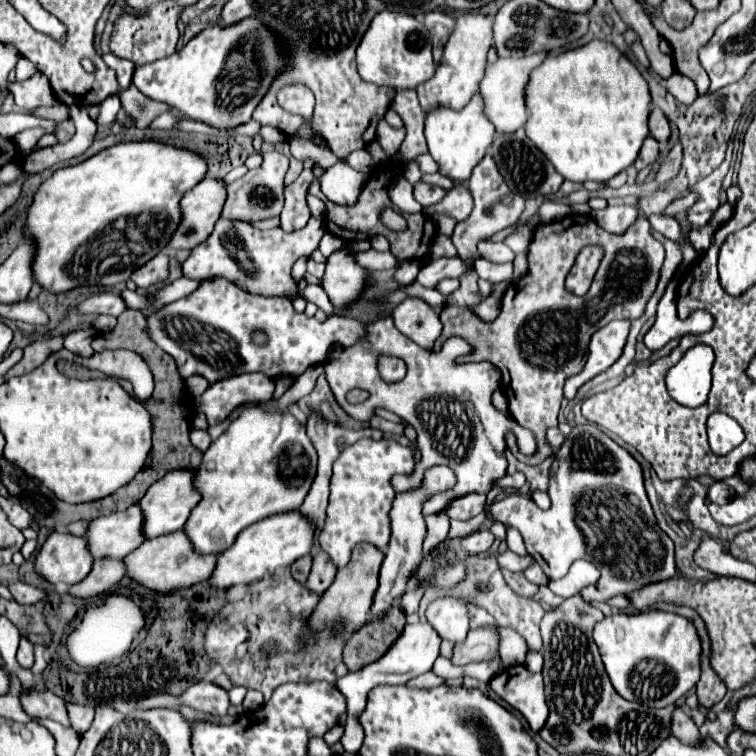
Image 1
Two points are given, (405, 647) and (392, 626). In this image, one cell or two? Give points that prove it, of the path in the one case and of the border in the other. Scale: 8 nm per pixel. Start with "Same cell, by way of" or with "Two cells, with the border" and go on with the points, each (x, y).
Two cells, with the border (349, 673), (359, 672), (368, 664), (373, 664), (382, 658), (398, 641), (400, 634), (402, 634), (407, 624)

